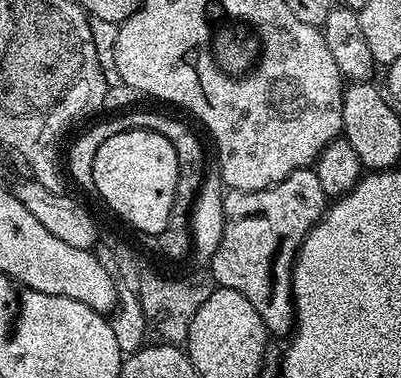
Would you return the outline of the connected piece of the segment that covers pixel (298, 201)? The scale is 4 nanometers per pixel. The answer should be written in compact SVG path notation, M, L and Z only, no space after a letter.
M301 167L288 175L274 187L258 191L225 191L223 201L225 224L223 225L223 241L219 241L219 249L215 249L215 257L211 264L211 274L217 287L235 289L235 293L243 293L251 305L255 305L255 313L263 317L263 325L270 336L288 336L295 327L295 308L293 305L293 265L297 258L297 250L307 237L307 233L327 210L325 190L319 186L316 170Z

